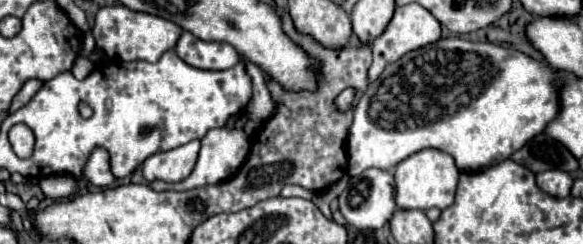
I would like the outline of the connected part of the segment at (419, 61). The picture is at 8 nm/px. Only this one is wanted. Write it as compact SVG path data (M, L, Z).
M446 38L430 50L410 52L392 62L378 80L368 84L354 108L354 122L348 130L348 174L358 176L368 168L392 170L398 162L424 148L450 154L460 172L478 172L510 158L528 140L540 134L558 114L560 74L530 56L494 46L490 42L470 42Z

